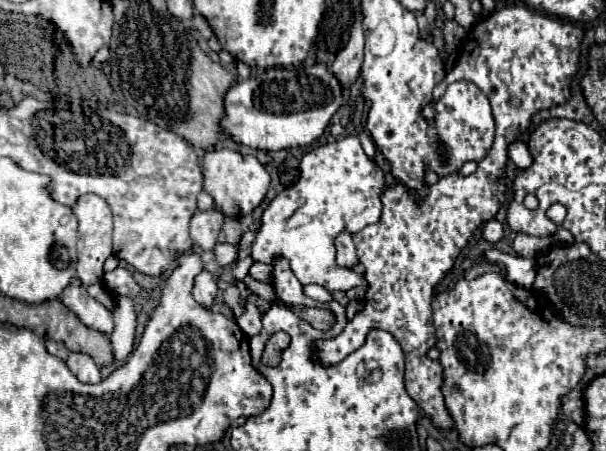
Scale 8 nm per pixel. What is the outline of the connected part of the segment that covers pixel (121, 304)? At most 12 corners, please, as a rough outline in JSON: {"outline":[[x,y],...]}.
{"outline":[[132,297],[114,303],[116,361],[126,361],[134,349],[136,311]]}

